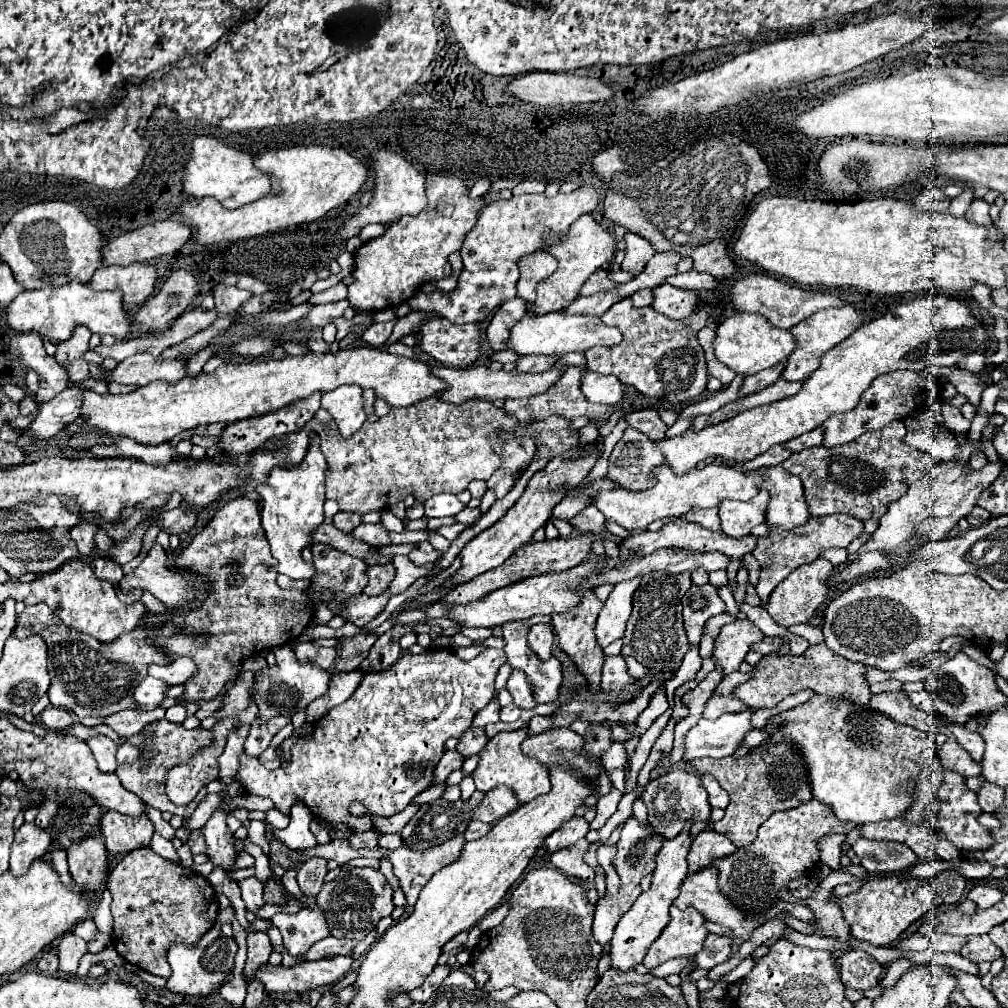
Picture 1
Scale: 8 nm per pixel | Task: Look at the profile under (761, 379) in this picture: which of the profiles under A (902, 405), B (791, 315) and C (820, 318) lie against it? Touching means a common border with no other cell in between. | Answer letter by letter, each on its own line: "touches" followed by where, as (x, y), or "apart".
A: apart
B: apart
C: touches (782, 370)

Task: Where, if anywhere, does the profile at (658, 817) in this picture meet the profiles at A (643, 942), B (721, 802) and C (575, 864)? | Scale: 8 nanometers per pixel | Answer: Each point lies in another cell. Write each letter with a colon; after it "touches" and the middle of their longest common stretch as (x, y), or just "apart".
A: touches (676, 836)
B: touches (705, 792)
C: apart

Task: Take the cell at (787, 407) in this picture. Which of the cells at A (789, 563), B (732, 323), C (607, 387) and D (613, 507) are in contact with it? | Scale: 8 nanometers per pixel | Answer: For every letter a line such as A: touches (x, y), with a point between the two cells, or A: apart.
A: apart
B: apart
C: apart
D: touches (675, 473)

